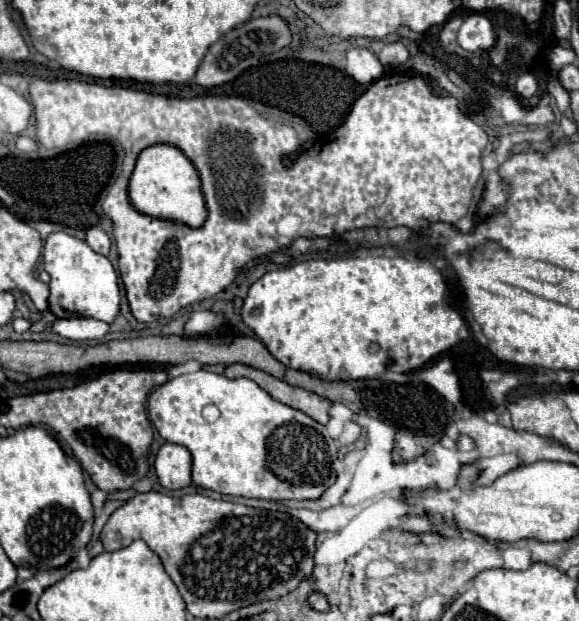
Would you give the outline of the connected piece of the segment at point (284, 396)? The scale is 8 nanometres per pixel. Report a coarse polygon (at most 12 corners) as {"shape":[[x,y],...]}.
{"shape":[[229,365],[225,377],[253,379],[273,399],[299,409],[321,425],[329,399],[247,367]]}

